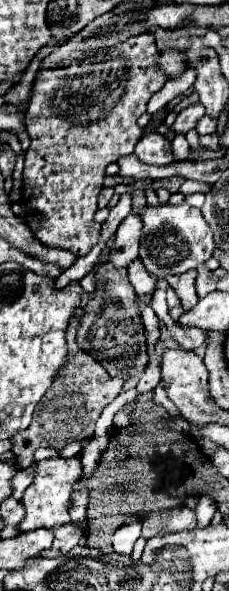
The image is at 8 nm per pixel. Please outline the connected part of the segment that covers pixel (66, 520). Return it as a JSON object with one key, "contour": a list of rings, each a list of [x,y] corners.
{"contour":[[[70,457],[70,459],[44,459],[38,461],[34,467],[34,483],[24,491],[20,503],[24,505],[24,519],[18,523],[18,529],[22,533],[32,531],[32,529],[52,529],[54,531],[54,543],[50,549],[44,549],[44,553],[40,553],[40,557],[60,557],[66,555],[68,551],[72,551],[76,545],[80,545],[84,541],[84,531],[80,525],[72,523],[70,519],[70,499],[72,499],[72,491],[82,475],[82,465],[78,457]]]}

